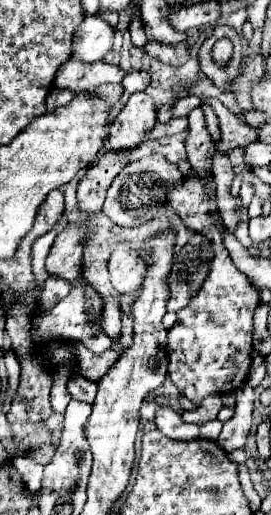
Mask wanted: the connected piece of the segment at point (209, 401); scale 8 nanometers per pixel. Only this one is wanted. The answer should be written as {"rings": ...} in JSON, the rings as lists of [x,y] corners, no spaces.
{"rings":[[[212,395],[212,397],[206,397],[206,399],[202,401],[202,407],[198,407],[196,411],[186,411],[182,417],[184,417],[186,421],[190,421],[190,423],[204,425],[204,423],[216,419],[216,415],[218,415],[218,411],[220,411],[222,407],[224,407],[224,405],[222,405],[220,395]]]}

